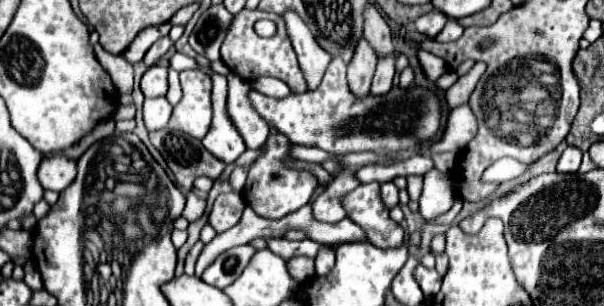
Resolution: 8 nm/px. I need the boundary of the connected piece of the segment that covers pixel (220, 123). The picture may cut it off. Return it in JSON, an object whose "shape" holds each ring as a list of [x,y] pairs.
{"shape":[[[213,74],[213,124],[207,136],[203,138],[203,146],[215,154],[219,160],[231,164],[235,162],[245,150],[245,142],[237,132],[235,124],[227,116],[227,80],[225,76]]]}

